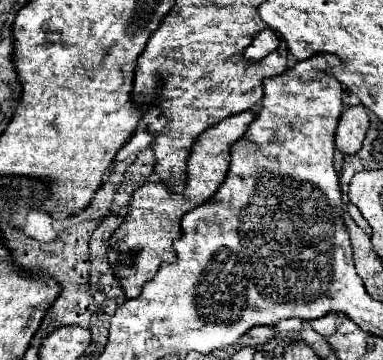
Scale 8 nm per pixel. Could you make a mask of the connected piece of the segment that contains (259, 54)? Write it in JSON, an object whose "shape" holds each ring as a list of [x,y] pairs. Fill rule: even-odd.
{"shape":[[[264,29],[256,35],[256,39],[252,41],[250,47],[244,49],[244,57],[250,61],[260,61],[264,59],[268,53],[274,51],[274,47],[278,45],[278,37],[272,29]]]}

